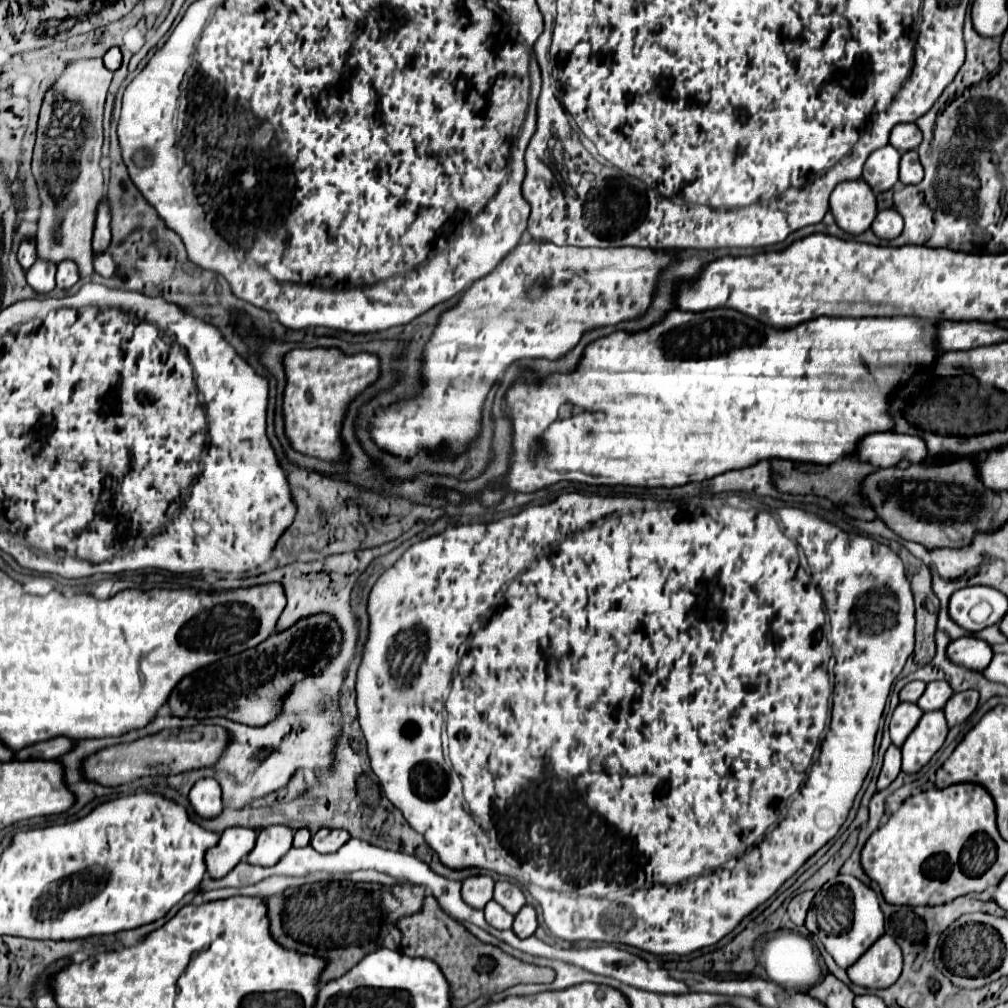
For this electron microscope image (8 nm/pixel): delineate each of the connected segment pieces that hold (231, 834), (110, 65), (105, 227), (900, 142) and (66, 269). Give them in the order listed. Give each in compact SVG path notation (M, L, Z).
M233 827L223 831L219 843L205 853L207 873L213 879L225 877L255 847L255 837L257 833L247 827Z
M111 47L111 49L105 53L103 61L105 61L105 67L107 67L109 71L119 69L119 67L121 67L121 51L119 51L119 47Z
M101 203L97 209L97 219L95 219L95 233L93 233L93 253L101 255L109 249L111 243L111 229L109 229L109 211L107 207Z
M901 123L901 125L897 125L897 127L891 131L889 143L891 143L897 151L905 153L905 151L909 151L909 149L917 149L919 143L921 143L921 139L923 139L921 129L919 129L915 123Z
M65 261L57 267L57 287L67 291L69 287L73 287L75 283L79 281L79 273L77 273L77 267L75 263L71 261Z

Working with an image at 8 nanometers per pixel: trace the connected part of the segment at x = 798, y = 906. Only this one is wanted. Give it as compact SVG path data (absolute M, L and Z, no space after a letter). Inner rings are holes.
M803 891L803 893L799 893L799 895L795 895L795 897L791 899L791 903L789 903L789 917L791 917L791 921L793 921L795 925L803 925L805 913L807 913L807 909L809 909L809 905L811 905L813 895L815 895L813 891Z

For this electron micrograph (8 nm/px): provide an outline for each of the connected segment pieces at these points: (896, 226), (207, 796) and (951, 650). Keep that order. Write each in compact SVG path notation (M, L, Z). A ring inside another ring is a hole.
M885 209L877 213L871 229L881 239L893 239L903 231L903 219L895 209Z
M199 779L189 791L193 811L203 819L215 819L223 811L221 787L215 779Z
M961 637L961 639L949 643L947 655L951 661L955 661L961 667L969 667L971 671L983 671L991 661L993 651L981 639Z

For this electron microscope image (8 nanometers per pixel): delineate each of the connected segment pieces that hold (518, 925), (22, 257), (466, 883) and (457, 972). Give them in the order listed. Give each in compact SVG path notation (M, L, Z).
M525 905L517 915L515 915L515 923L513 923L513 931L515 935L519 935L521 939L525 937L531 937L537 929L537 915L535 915L535 909Z
M21 241L21 247L17 251L17 261L21 263L23 271L29 271L29 267L33 267L37 255L35 255L35 243L33 241Z
M471 875L463 879L461 893L467 905L475 909L483 909L487 901L493 897L493 879L489 875Z
M427 895L425 905L419 913L411 915L409 919L407 917L401 919L397 925L403 931L401 951L405 955L427 957L441 967L441 971L447 977L451 991L453 991L453 997L451 997L453 1007L465 1007L471 1001L483 997L485 993L487 995L501 993L501 991L505 991L513 985L519 985L519 983L551 983L553 981L553 971L549 971L549 967L521 963L519 959L507 955L499 947L481 943L459 921L451 919L441 909L441 905L437 903L437 899L433 895Z

